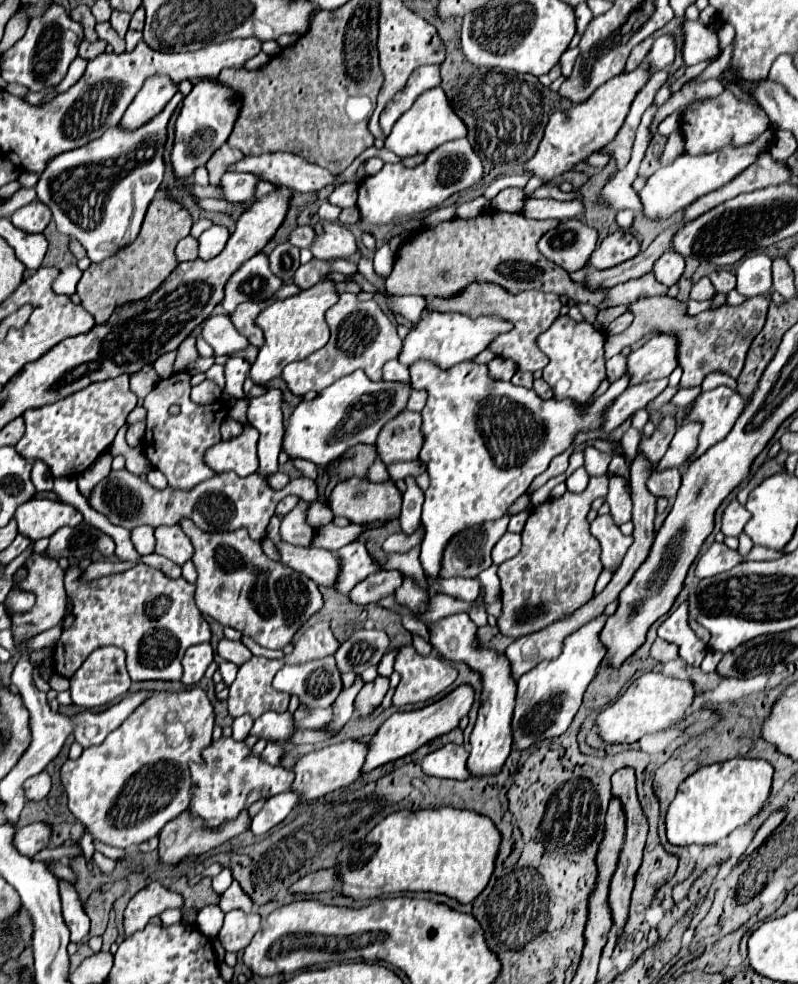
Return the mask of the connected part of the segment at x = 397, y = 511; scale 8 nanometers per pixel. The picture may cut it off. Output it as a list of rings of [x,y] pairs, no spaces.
[[[347,479],[337,483],[329,495],[329,509],[337,517],[347,517],[355,525],[371,525],[379,521],[391,521],[401,515],[401,493],[393,481],[371,483],[367,479]]]

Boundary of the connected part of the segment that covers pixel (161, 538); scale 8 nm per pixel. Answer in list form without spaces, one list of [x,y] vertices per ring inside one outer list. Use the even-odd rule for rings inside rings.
[[[179,525],[157,527],[155,529],[155,539],[157,539],[155,553],[171,559],[177,565],[183,565],[193,555],[191,539],[187,539],[187,535],[183,533],[183,529]]]

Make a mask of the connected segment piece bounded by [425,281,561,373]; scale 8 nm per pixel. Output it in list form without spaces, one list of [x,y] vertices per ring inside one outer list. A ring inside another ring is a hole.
[[[473,281],[469,283],[457,297],[451,295],[447,299],[425,299],[425,311],[451,311],[451,313],[465,313],[469,317],[479,317],[479,315],[495,315],[495,317],[501,317],[501,319],[507,319],[513,323],[513,329],[503,333],[503,335],[497,335],[491,343],[489,343],[489,351],[493,351],[495,355],[499,357],[509,357],[517,363],[517,369],[519,371],[541,371],[549,359],[547,355],[543,355],[535,343],[537,335],[543,333],[545,329],[551,327],[551,323],[555,321],[555,317],[559,315],[559,309],[561,309],[561,301],[557,295],[547,295],[543,291],[521,291],[521,293],[515,293],[511,295],[511,291],[507,291],[505,287],[499,287],[497,283],[483,283],[483,281]]]

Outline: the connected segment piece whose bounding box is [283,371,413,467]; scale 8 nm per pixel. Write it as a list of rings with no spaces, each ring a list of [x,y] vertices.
[[[363,371],[341,377],[323,389],[315,399],[297,405],[289,425],[285,427],[283,449],[287,451],[289,459],[301,457],[325,467],[355,443],[375,443],[383,423],[389,423],[405,409],[411,391],[413,389],[409,383],[387,383],[383,379],[375,383],[367,379]]]

